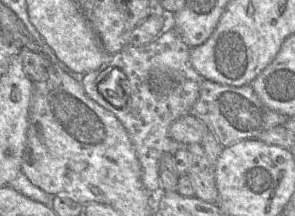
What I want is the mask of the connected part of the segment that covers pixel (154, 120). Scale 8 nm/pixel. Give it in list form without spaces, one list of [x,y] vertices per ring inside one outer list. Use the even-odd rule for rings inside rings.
[[[171,28],[149,44],[126,46],[120,52],[109,56],[97,70],[85,74],[81,81],[87,96],[112,112],[126,129],[141,165],[142,183],[154,200],[162,190],[159,177],[160,159],[165,153],[174,152],[179,146],[170,137],[169,128],[176,119],[189,114],[198,100],[200,85],[204,80],[191,64],[191,49],[176,30]],[[113,68],[121,69],[126,76],[122,87],[128,99],[123,108],[110,104],[97,88],[100,80]]]

